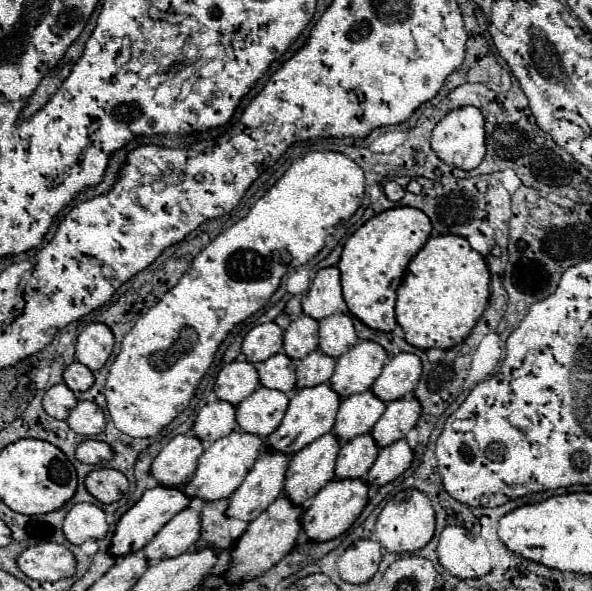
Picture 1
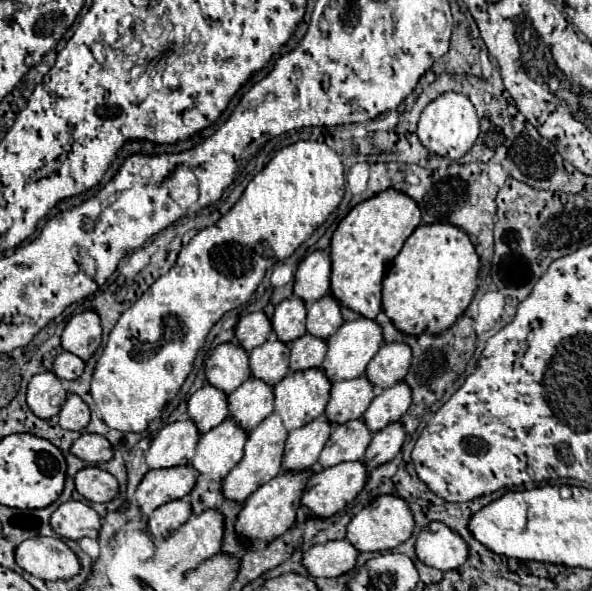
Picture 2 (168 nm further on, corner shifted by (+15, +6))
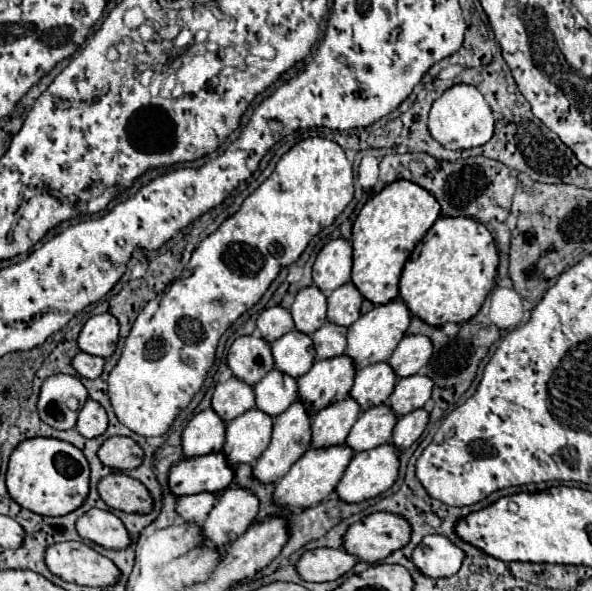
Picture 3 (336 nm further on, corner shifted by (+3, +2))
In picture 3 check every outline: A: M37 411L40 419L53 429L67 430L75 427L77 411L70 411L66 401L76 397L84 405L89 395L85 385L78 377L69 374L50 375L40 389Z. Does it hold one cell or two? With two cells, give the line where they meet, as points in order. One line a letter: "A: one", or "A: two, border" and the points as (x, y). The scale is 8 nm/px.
A: one

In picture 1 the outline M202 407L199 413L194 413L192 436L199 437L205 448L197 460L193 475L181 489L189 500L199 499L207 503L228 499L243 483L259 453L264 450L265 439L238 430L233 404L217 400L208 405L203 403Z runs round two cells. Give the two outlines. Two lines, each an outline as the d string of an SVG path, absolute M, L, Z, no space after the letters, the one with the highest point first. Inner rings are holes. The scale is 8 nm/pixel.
M217 400L208 405L203 403L202 407L199 413L194 413L192 436L199 437L203 444L214 443L238 430L233 404Z
M236 430L227 437L222 437L214 443L205 445L203 453L197 460L197 468L181 488L183 494L189 500L199 499L200 502L204 503L228 499L233 491L243 483L248 471L259 458L259 453L264 450L264 440L260 435L251 435Z

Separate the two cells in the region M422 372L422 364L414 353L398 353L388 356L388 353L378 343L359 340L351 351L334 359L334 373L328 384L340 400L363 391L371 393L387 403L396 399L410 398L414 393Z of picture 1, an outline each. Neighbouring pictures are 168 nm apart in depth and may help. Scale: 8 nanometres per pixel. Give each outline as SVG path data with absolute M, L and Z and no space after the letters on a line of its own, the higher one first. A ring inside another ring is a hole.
M359 340L351 351L334 359L334 373L328 384L340 400L371 390L388 353L378 343Z
M404 352L388 356L381 374L371 386L371 393L385 403L410 398L421 372L421 360L414 353Z

